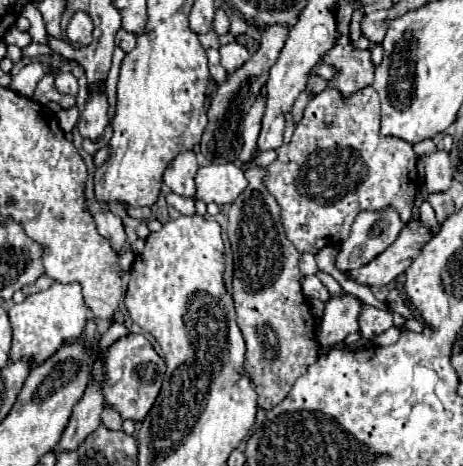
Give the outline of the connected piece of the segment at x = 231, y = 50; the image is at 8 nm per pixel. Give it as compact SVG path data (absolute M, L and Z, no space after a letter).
M233 41L229 45L223 45L219 49L219 53L221 53L221 65L225 67L227 73L233 73L237 67L241 67L251 57L249 51L243 45L239 45L237 41Z

